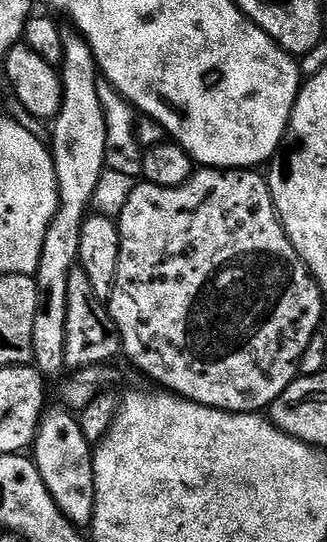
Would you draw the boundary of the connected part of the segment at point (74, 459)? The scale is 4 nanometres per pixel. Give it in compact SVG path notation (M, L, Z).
M72 413L66 415L52 415L40 420L40 425L36 431L34 452L34 471L46 485L46 489L52 494L52 500L60 507L60 512L69 521L77 525L88 525L92 521L93 497L92 490L92 460L90 455L90 444L80 428L79 418Z

